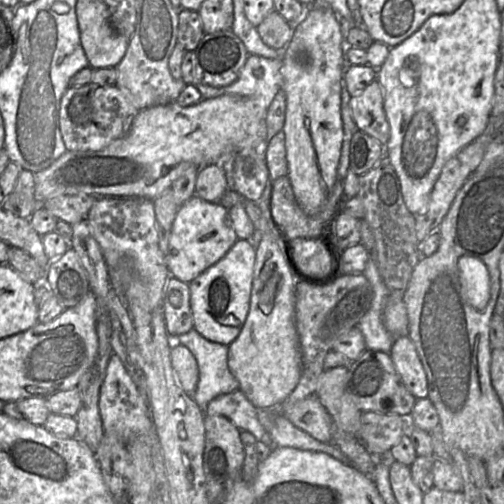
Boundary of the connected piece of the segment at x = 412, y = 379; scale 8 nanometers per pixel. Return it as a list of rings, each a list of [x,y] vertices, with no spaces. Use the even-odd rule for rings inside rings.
[[[408,336],[394,338],[389,355],[407,390],[416,399],[427,398],[426,373],[412,340]]]

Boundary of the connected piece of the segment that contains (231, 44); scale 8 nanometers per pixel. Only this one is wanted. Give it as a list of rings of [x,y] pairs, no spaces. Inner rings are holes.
[[[229,30],[204,34],[195,49],[195,83],[212,87],[232,84],[249,55],[242,41]]]

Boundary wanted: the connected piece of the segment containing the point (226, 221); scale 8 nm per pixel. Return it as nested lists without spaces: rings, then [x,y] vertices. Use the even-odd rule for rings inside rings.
[[[194,194],[179,207],[172,225],[166,255],[170,275],[190,283],[223,258],[237,240],[228,209]]]

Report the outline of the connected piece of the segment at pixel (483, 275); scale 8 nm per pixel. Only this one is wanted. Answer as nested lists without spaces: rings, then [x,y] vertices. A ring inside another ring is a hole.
[[[462,256],[458,270],[464,297],[475,309],[483,309],[490,298],[489,273],[484,262],[473,256]]]

